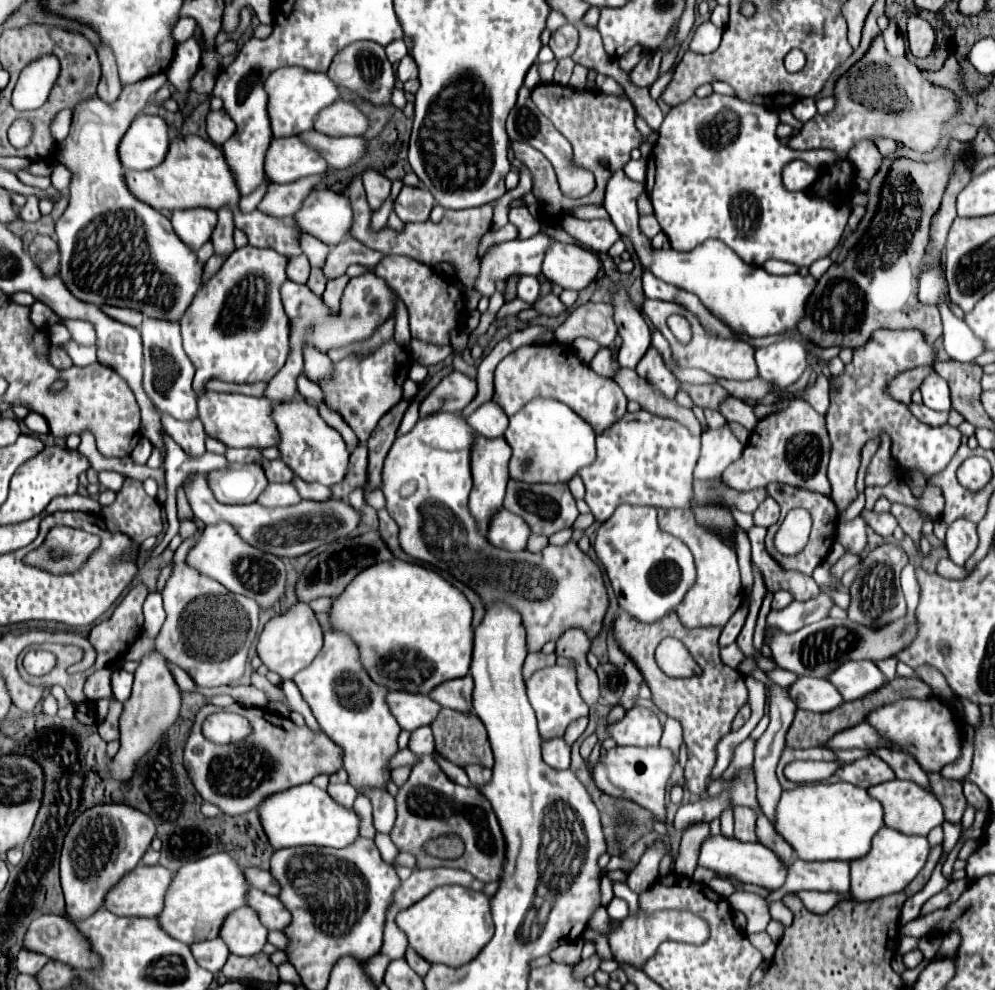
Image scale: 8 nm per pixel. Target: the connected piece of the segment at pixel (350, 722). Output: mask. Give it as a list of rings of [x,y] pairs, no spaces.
[[[332,627],[324,631],[324,647],[318,657],[300,673],[294,675],[304,701],[310,705],[322,731],[344,751],[344,769],[350,775],[350,783],[356,789],[380,787],[386,789],[390,773],[386,765],[398,751],[396,739],[400,725],[388,709],[388,689],[376,685],[360,661],[360,649],[346,633]]]

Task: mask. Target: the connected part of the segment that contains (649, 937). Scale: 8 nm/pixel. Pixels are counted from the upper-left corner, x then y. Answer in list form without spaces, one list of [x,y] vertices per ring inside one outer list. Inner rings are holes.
[[[600,906],[589,920],[588,927],[606,935],[614,961],[618,963],[630,963],[634,967],[642,967],[648,957],[658,949],[662,941],[684,941],[692,945],[702,945],[708,941],[708,923],[702,917],[696,917],[694,913],[688,913],[686,909],[670,909],[670,911],[656,911],[656,913],[644,913],[640,907],[634,915],[626,915],[622,921],[612,923],[606,907]]]

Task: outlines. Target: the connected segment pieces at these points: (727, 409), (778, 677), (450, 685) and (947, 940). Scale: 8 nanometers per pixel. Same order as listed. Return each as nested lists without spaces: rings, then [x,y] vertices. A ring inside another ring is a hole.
[[[730,397],[722,407],[720,407],[722,415],[728,419],[728,421],[736,421],[740,425],[744,425],[748,431],[752,431],[752,427],[756,425],[756,417],[754,417],[754,411],[750,405],[746,405],[744,401],[740,399],[734,399]]]
[[[774,669],[774,671],[765,672],[768,678],[774,683],[788,689],[788,685],[792,685],[792,681],[796,681],[796,675],[790,673],[790,671],[784,671],[784,669]]]
[[[466,675],[460,679],[444,681],[436,689],[432,689],[428,695],[442,707],[456,709],[456,711],[470,711],[472,709],[472,689],[474,689],[474,681],[470,675]]]
[[[958,933],[946,935],[946,937],[942,939],[942,945],[940,945],[938,955],[940,955],[940,957],[954,957],[954,955],[956,955],[956,949],[958,949],[958,943],[960,943]]]

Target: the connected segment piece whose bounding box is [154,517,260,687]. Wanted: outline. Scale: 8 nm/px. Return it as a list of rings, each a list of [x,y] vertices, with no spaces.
[[[192,517],[192,521],[196,523],[196,533],[176,549],[172,559],[174,569],[162,589],[166,623],[154,643],[170,663],[182,667],[198,685],[232,685],[244,675],[248,665],[248,649],[258,635],[260,609],[248,597],[230,593],[218,581],[196,573],[196,569],[186,563],[186,553],[190,553],[206,527],[196,517]]]

